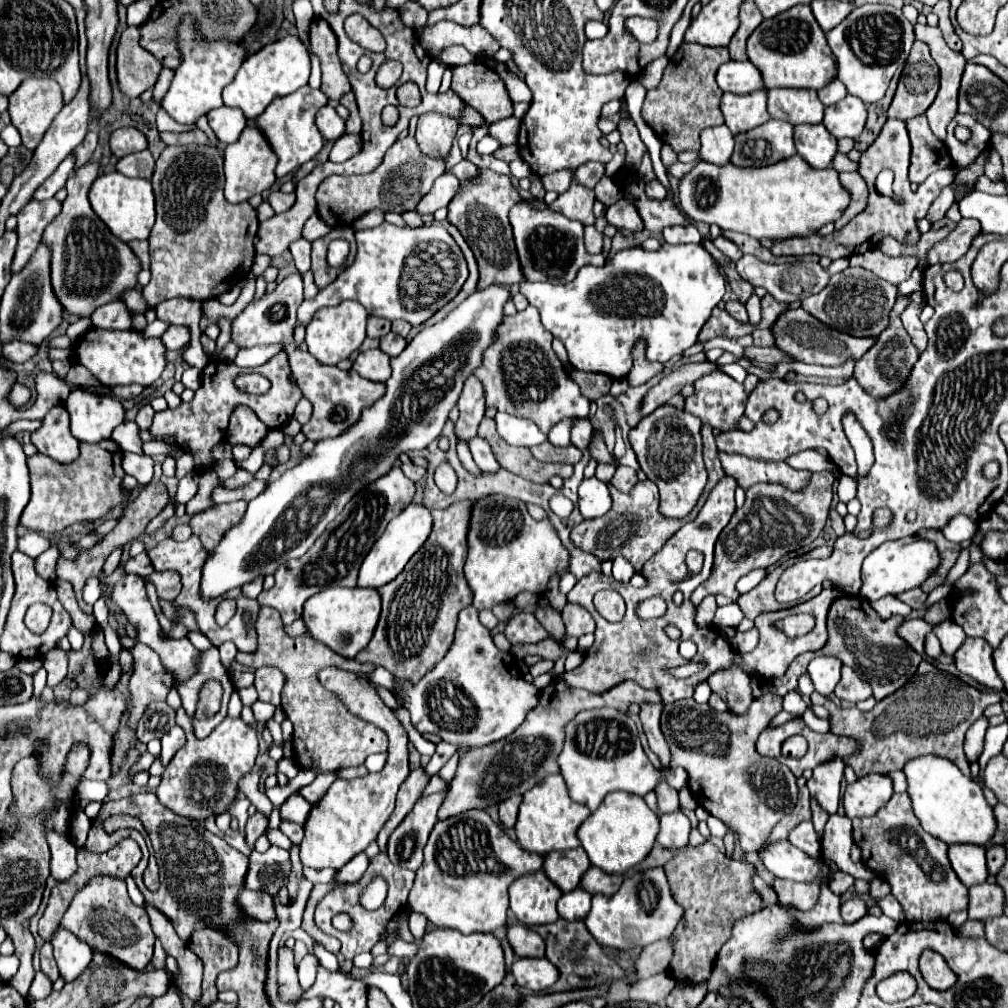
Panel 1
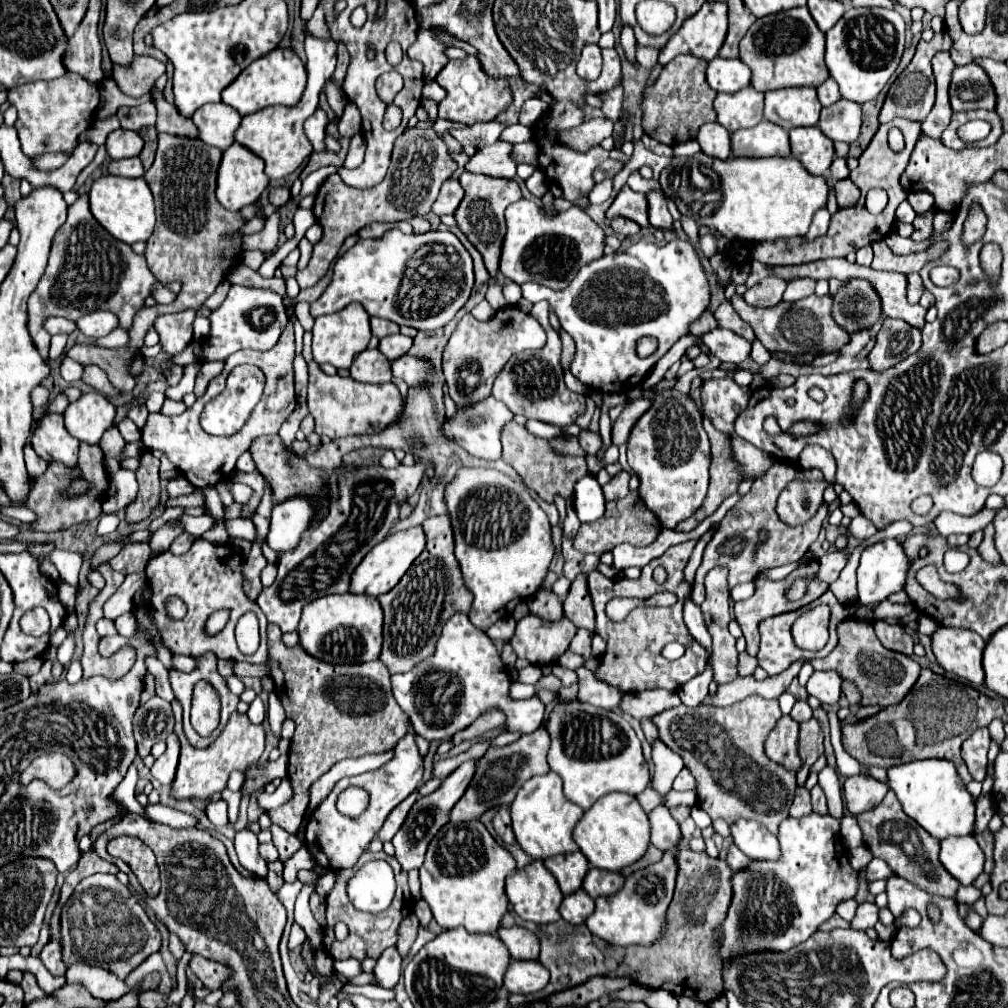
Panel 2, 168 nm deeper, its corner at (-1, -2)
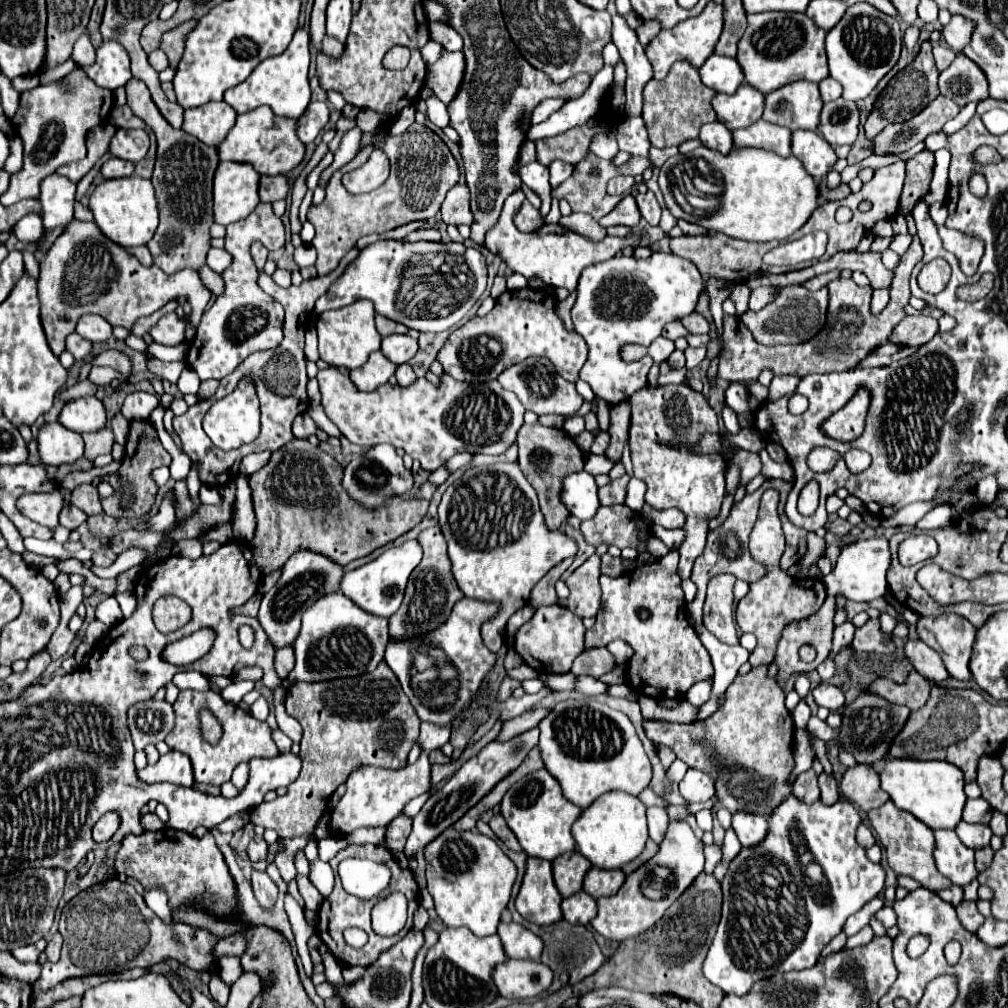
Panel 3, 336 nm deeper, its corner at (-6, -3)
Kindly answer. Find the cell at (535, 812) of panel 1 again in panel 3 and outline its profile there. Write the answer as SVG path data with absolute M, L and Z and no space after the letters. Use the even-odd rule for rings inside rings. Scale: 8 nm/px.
M536 770L522 778L522 782L516 782L502 798L500 808L510 830L516 834L522 850L528 856L554 860L560 854L576 850L576 842L570 834L570 828L580 818L582 810L564 798L558 780L548 770Z

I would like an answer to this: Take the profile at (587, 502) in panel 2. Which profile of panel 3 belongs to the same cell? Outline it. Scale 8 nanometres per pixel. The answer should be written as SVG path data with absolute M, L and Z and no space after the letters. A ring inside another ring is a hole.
M588 472L570 474L564 480L562 500L566 502L566 508L570 510L572 516L576 516L580 520L594 518L596 510L600 508L598 486L594 482L594 476L590 476Z

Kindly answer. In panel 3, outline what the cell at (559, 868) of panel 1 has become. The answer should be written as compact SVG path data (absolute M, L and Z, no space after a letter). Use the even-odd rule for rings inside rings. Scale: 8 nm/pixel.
M578 852L558 856L552 862L552 870L554 870L554 882L560 890L560 894L564 898L568 898L568 896L580 892L584 876L590 868L592 868L590 862L586 858L582 858L582 854L578 854Z

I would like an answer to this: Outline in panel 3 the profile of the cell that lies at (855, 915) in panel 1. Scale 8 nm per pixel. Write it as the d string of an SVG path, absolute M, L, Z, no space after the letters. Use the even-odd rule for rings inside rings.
M884 906L882 910L876 912L876 920L880 920L884 924L884 928L890 928L890 926L896 924L896 914L894 914L894 910L890 906Z

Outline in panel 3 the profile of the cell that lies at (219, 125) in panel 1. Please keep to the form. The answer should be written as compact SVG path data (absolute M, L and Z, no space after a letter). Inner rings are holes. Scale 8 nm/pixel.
M208 102L206 106L184 112L182 130L208 146L218 146L232 130L236 118L236 110L226 102Z

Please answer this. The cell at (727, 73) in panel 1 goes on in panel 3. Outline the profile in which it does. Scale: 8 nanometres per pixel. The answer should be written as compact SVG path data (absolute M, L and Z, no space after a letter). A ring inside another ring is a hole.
M712 54L704 62L704 66L700 68L700 76L708 88L724 94L734 94L738 86L744 82L744 72L738 60L718 54Z

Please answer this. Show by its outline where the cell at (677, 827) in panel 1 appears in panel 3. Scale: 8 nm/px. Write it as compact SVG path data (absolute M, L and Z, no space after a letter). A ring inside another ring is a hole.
M652 806L648 808L648 832L650 832L650 838L660 844L664 840L664 834L668 830L668 814L664 808L658 808L658 806Z

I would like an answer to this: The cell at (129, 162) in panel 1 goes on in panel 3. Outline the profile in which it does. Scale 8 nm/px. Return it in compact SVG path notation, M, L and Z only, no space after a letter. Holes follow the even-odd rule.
M110 158L108 162L104 162L100 172L102 172L104 178L124 178L124 176L132 176L134 168L136 168L134 162L120 160L120 158Z

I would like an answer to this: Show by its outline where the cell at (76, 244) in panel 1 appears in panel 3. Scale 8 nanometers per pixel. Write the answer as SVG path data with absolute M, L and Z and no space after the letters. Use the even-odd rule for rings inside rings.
M74 218L54 240L40 262L40 320L48 338L48 346L56 356L62 354L66 336L74 332L78 318L84 314L100 314L112 326L124 326L130 330L138 318L150 316L166 302L186 300L192 308L190 319L196 330L210 296L212 294L202 284L198 272L186 268L168 276L154 264L142 266L120 244L106 238L96 222Z

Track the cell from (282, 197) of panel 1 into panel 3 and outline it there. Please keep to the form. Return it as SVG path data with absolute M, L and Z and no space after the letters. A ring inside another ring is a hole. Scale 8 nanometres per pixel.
M262 176L260 178L260 200L262 202L276 202L288 196L288 182L286 176Z

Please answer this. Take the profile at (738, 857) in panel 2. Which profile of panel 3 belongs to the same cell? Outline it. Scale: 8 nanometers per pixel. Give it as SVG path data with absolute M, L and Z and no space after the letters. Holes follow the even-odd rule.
M732 828L726 830L726 838L724 838L724 844L722 844L722 860L724 860L726 864L730 864L730 862L738 856L740 850L742 850L742 846L740 846L734 830L732 830Z

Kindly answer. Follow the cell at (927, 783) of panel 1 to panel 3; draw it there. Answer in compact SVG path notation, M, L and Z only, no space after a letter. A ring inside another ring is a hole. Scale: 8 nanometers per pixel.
M886 760L886 768L880 772L882 790L890 794L900 810L918 816L932 830L954 830L966 806L964 776L962 770L940 760Z

